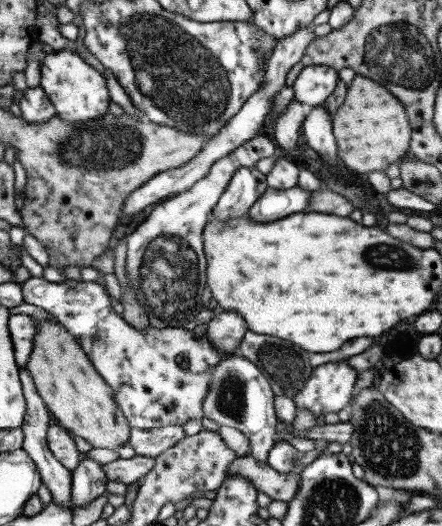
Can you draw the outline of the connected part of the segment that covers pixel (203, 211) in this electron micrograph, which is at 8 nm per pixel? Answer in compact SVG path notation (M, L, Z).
M256 135L228 156L217 160L208 174L188 190L156 203L148 218L126 240L126 276L136 299L147 309L154 326L184 327L208 306L207 262L203 252L203 231L209 216L239 168L255 168L258 160L274 157L276 146L264 135Z

